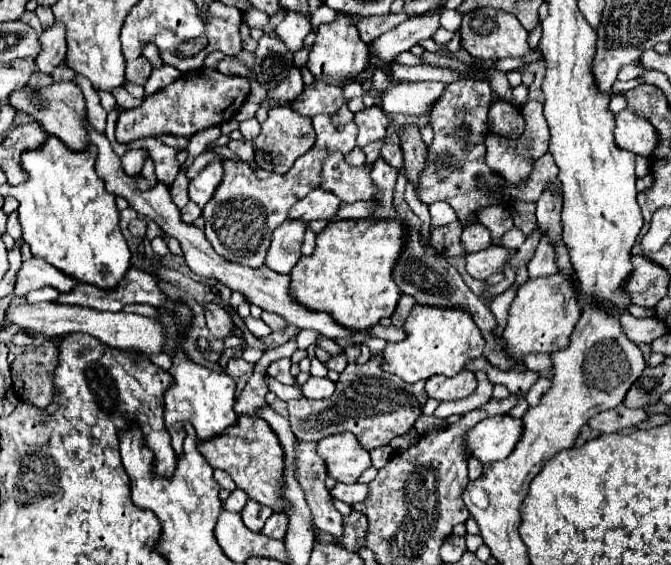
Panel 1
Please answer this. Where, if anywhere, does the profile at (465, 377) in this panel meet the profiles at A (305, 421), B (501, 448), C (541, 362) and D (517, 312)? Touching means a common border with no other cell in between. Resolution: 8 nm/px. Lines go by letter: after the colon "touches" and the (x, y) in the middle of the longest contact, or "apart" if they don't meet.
A: touches (425, 390)
B: apart
C: apart
D: apart

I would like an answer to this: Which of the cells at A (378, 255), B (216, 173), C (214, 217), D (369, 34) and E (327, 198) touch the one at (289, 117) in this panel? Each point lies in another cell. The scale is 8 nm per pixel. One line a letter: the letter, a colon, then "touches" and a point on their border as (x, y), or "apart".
A: apart
B: apart
C: touches (306, 152)
D: apart
E: apart

